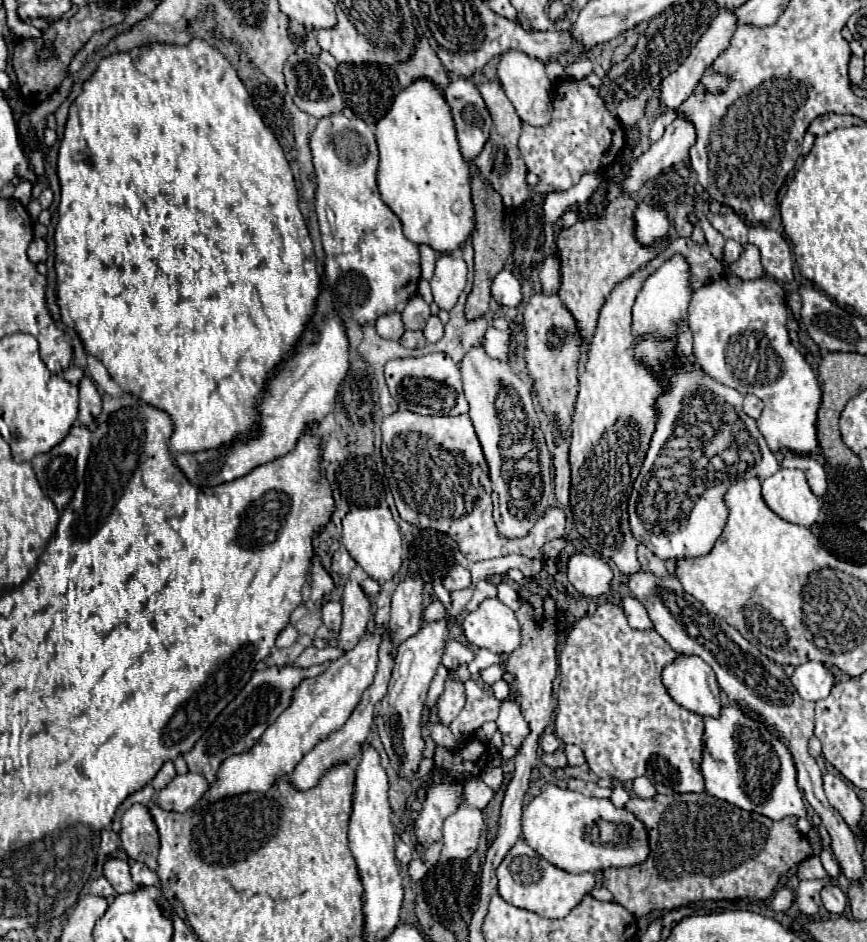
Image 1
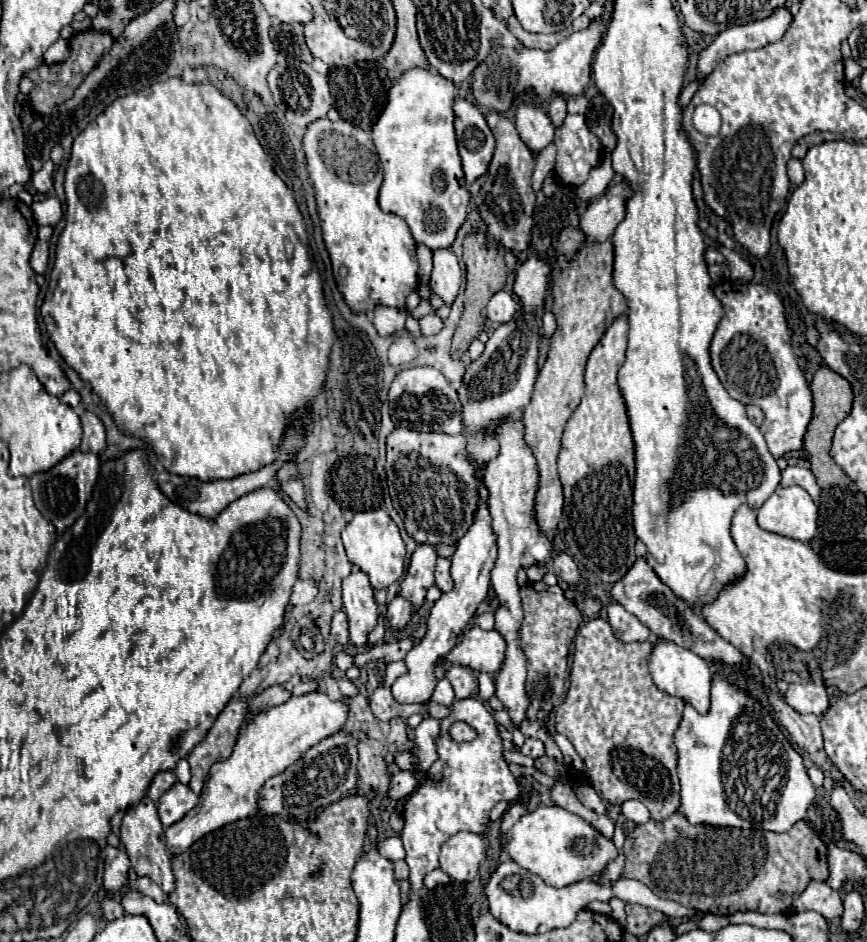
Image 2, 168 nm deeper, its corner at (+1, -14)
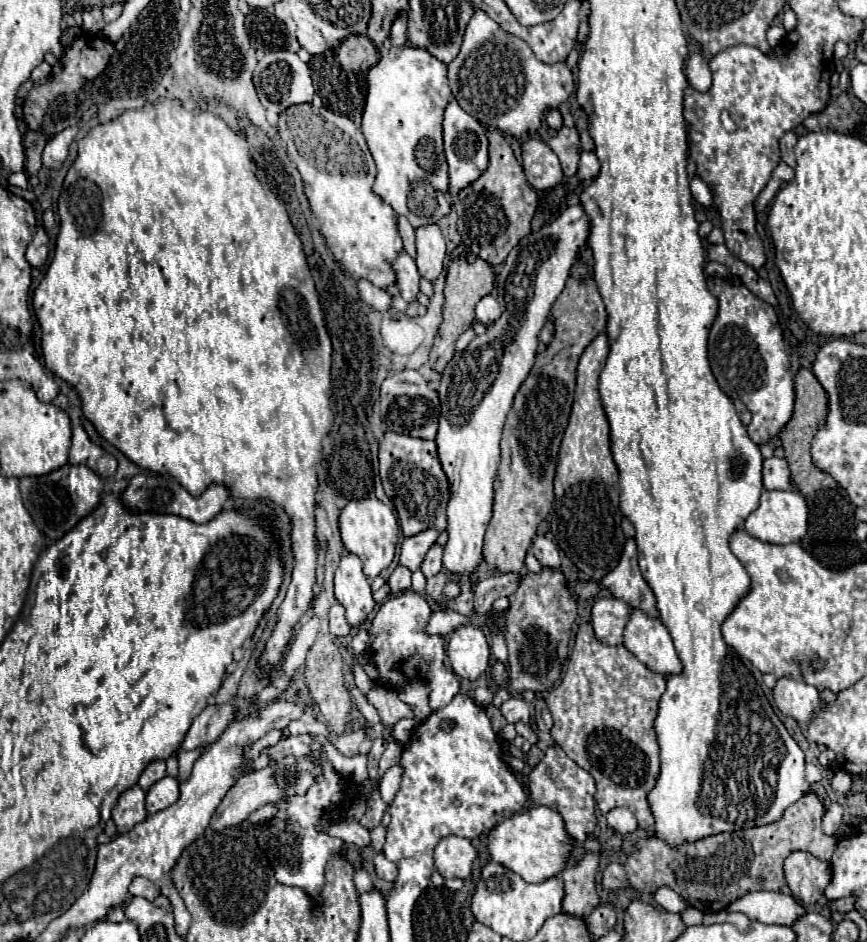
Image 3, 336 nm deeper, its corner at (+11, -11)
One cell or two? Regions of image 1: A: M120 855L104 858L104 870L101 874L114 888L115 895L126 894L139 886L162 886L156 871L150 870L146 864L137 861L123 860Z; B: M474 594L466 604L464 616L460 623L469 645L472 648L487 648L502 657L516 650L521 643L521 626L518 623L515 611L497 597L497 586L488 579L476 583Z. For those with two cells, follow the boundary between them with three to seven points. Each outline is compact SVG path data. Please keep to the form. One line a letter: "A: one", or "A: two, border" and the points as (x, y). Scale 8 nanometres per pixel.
A: two, border (129, 861), (128, 866), (131, 879), (138, 887)
B: two, border (496, 597), (486, 597), (475, 608), (465, 613)

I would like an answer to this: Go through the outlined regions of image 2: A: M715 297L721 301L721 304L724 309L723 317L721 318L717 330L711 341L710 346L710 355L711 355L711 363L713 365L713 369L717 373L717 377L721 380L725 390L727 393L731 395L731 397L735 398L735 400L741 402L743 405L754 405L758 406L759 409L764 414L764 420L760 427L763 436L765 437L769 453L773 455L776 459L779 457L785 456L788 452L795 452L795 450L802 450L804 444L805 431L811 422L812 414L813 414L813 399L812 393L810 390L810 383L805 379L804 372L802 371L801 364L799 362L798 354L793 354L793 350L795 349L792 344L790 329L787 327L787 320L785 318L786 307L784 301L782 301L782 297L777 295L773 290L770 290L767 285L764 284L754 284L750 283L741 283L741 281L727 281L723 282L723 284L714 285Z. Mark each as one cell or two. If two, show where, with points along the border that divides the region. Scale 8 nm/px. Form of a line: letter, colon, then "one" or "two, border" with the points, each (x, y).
A: one

